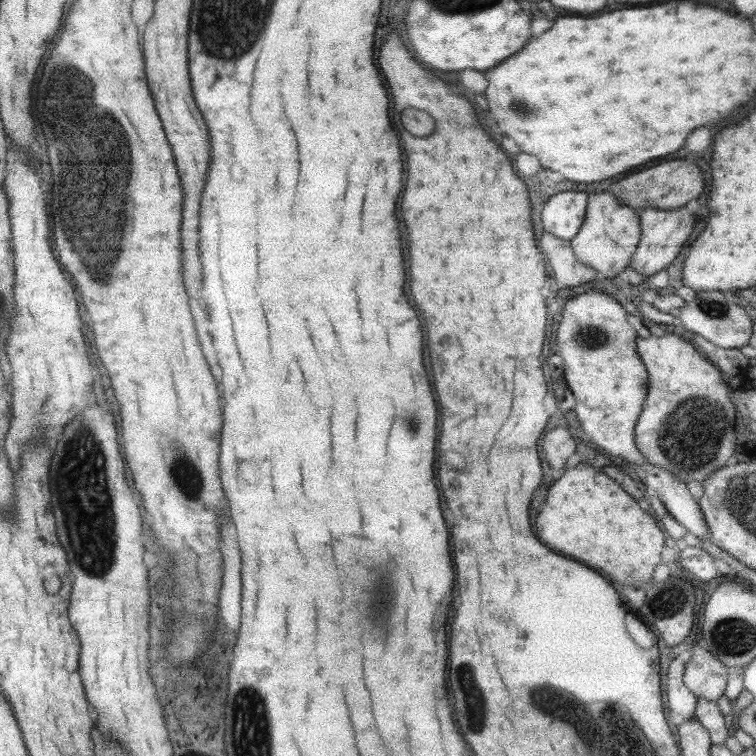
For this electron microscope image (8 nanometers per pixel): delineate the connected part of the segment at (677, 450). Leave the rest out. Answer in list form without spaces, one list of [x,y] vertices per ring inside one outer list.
[[[666,334],[636,337],[636,345],[642,362],[650,376],[648,394],[635,428],[637,450],[650,464],[665,468],[686,484],[691,480],[702,482],[709,474],[734,461],[736,448],[736,405],[732,403],[732,389],[721,370],[692,346],[691,339]]]

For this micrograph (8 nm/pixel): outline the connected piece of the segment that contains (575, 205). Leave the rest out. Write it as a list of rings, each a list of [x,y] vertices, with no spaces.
[[[576,190],[554,194],[542,210],[543,230],[562,240],[571,241],[584,224],[588,199],[586,192]]]

